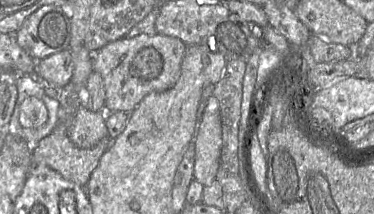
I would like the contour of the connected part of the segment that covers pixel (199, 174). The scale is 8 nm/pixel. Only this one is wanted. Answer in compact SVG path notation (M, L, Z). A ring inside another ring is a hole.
M211 96L207 100L195 142L194 179L203 186L211 185L216 178L222 144L219 102Z

